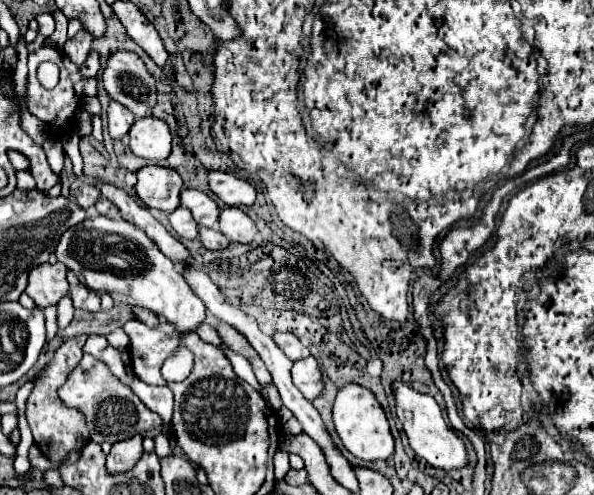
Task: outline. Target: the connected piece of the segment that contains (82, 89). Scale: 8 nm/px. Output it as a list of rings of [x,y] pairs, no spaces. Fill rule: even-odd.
[[[40,48],[36,52],[29,53],[28,60],[28,108],[34,116],[38,116],[42,122],[48,122],[54,128],[60,130],[68,130],[72,126],[72,120],[76,110],[82,106],[82,98],[84,96],[96,96],[96,84],[98,84],[98,72],[100,72],[100,62],[98,62],[98,54],[92,50],[86,64],[82,64],[82,68],[74,66],[68,56],[56,48]],[[40,62],[54,62],[60,68],[60,82],[54,90],[44,90],[36,78],[36,68]]]

